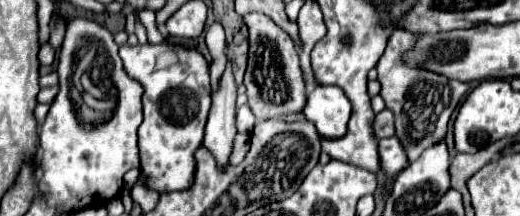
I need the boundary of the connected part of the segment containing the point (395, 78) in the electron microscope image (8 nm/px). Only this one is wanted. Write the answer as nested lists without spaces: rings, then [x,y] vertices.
[[[396,29],[388,41],[384,55],[380,57],[380,61],[376,65],[378,81],[382,85],[380,95],[386,103],[386,109],[390,109],[394,113],[396,137],[402,143],[408,161],[416,161],[426,149],[444,141],[452,111],[458,107],[458,103],[470,91],[468,83],[450,79],[436,71],[428,71],[420,65],[408,65],[404,61],[404,55],[416,45],[418,37],[420,37],[418,33],[412,33],[406,29]]]

